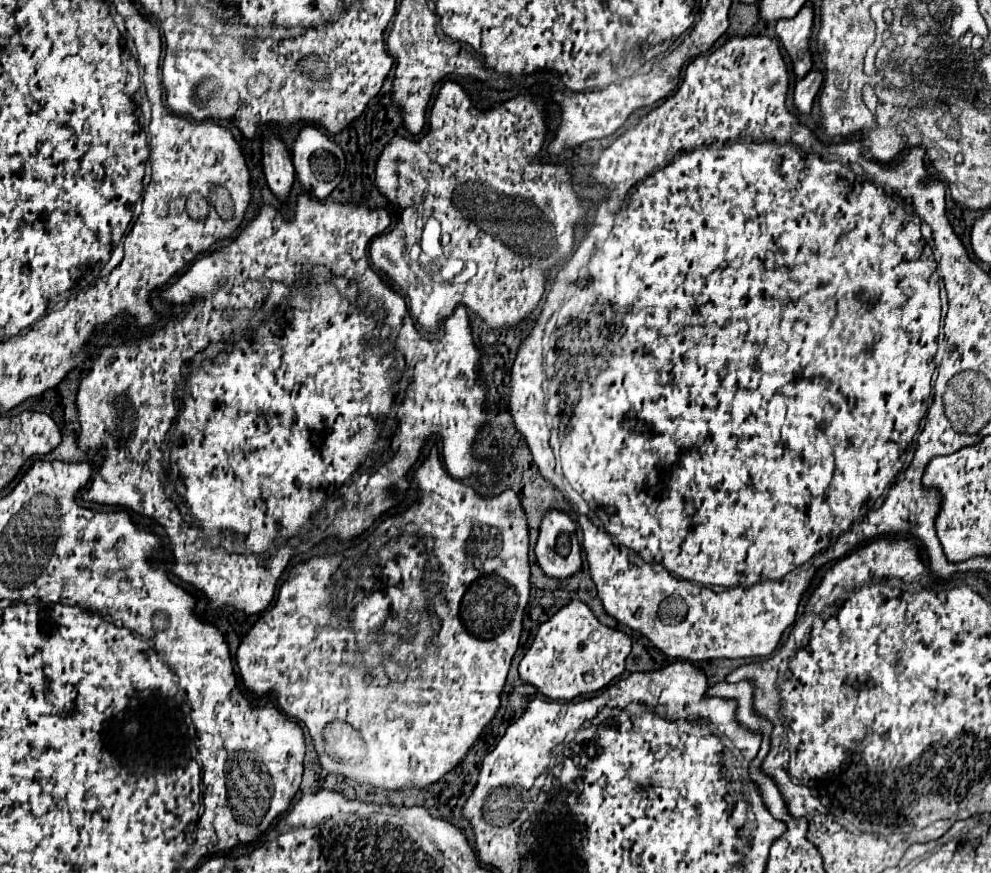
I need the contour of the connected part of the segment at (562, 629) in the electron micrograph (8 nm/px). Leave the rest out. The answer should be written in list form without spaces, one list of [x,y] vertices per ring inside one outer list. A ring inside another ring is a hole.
[[[572,601],[540,625],[532,647],[520,661],[520,679],[534,685],[548,699],[572,701],[608,687],[612,679],[622,675],[630,645],[628,635],[602,625],[586,603]]]

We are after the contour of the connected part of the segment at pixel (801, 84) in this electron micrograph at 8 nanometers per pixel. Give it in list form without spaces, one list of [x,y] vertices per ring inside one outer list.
[[[812,69],[806,77],[802,77],[802,79],[796,81],[796,87],[794,87],[794,105],[796,105],[796,109],[800,113],[810,113],[814,97],[820,91],[822,79],[824,79],[822,73],[818,69]]]

